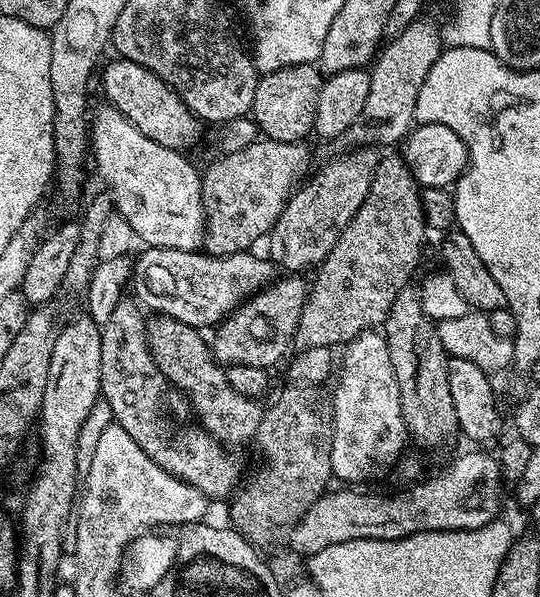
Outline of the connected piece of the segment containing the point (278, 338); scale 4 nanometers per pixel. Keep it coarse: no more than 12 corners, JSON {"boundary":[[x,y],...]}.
{"boundary":[[282,277],[213,331],[216,363],[266,370],[291,353],[308,282]]}

